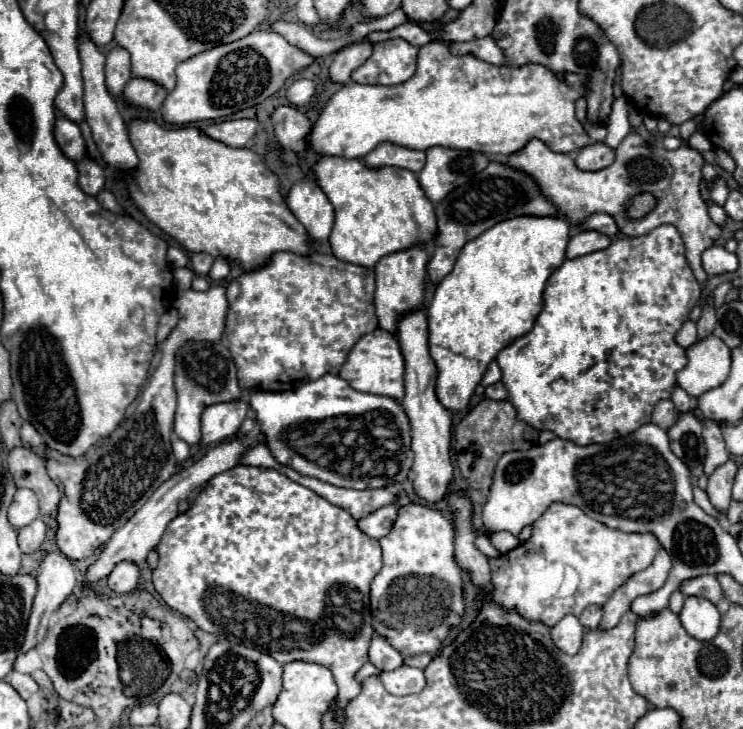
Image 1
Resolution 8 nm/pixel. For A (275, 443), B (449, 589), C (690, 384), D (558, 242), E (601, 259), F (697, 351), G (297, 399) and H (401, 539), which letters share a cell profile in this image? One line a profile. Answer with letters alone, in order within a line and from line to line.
A G
B H
C F
D
E

